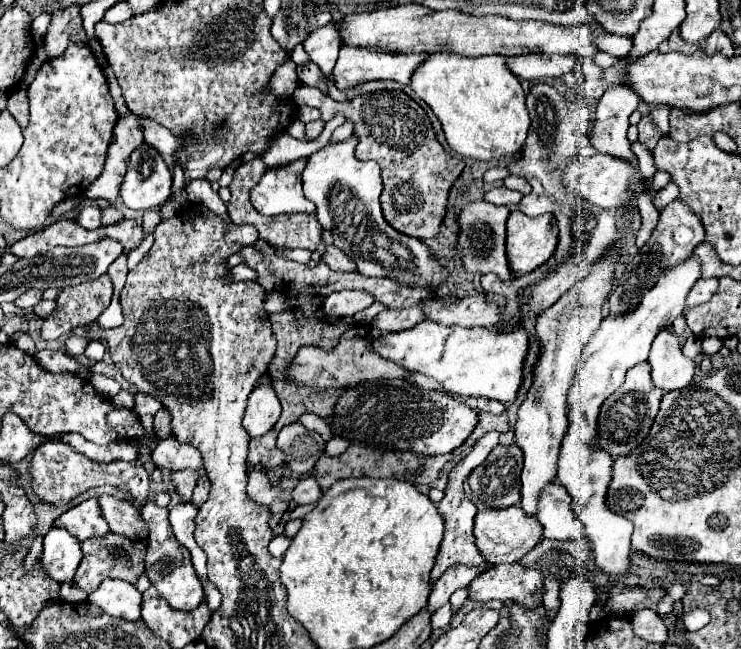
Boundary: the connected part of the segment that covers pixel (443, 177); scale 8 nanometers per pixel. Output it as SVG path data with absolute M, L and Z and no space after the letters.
M297 87L293 93L295 103L301 105L309 105L309 107L317 107L321 109L321 119L329 121L335 113L343 113L347 119L353 119L355 123L355 135L359 135L359 147L355 151L355 157L361 161L377 161L381 167L381 175L383 175L383 195L381 195L381 207L383 207L383 217L385 221L395 227L399 233L415 237L415 239L429 239L435 237L439 233L439 227L443 223L445 211L447 211L447 197L449 191L453 187L453 183L457 181L457 177L461 175L465 163L463 159L451 159L449 153L443 149L443 145L437 141L431 121L427 117L427 113L421 109L419 103L415 103L409 95L405 95L403 91L375 91L371 95L359 95L351 101L345 103L337 103L333 101L329 95L323 95L319 89L313 87Z

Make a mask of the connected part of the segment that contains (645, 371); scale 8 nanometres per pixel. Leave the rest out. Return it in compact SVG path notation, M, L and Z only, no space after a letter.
M639 363L633 369L627 371L625 383L603 403L599 413L599 447L615 455L627 455L627 451L633 451L643 443L643 439L649 435L651 423L659 411L659 401L663 397L663 389L655 387L651 381L651 365Z

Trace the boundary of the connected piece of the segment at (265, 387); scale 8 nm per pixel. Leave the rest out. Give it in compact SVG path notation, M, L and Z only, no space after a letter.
M263 375L247 399L243 425L251 437L259 437L265 435L277 423L279 415L281 415L281 403L271 387L271 379Z

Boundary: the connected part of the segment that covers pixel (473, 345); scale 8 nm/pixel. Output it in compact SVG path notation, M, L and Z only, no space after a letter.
M423 321L413 329L375 339L373 347L379 355L401 367L433 377L453 397L485 397L513 403L523 383L529 333L523 327L501 333L499 329L487 327L447 327L435 321Z

